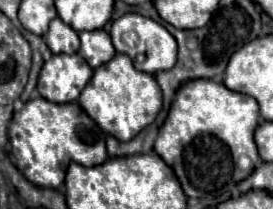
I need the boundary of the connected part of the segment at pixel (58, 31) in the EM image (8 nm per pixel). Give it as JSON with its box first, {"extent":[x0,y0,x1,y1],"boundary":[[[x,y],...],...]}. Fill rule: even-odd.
{"extent":[46,18,80,54],"boundary":[[[54,18],[50,22],[46,44],[52,50],[52,54],[76,54],[80,48],[78,34],[70,26],[66,26],[60,18]]]}

